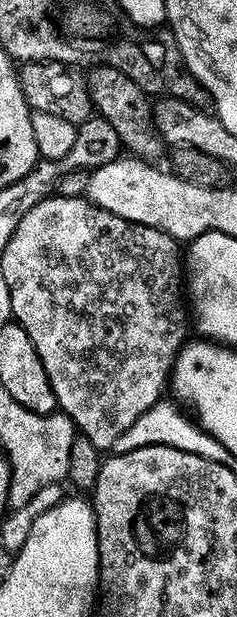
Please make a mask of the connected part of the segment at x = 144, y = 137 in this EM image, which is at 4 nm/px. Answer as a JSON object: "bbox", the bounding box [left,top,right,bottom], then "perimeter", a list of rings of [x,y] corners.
{"bbox":[83,67,163,162],"perimeter":[[[93,67],[86,73],[89,74],[84,74],[83,80],[89,92],[89,98],[93,101],[94,110],[100,117],[107,119],[107,123],[111,123],[111,127],[115,127],[122,146],[132,156],[138,157],[140,161],[160,162],[163,142],[158,137],[156,128],[151,124],[150,98],[138,85],[131,83],[131,79],[127,79],[127,75],[123,75],[123,71],[118,69]]]}

